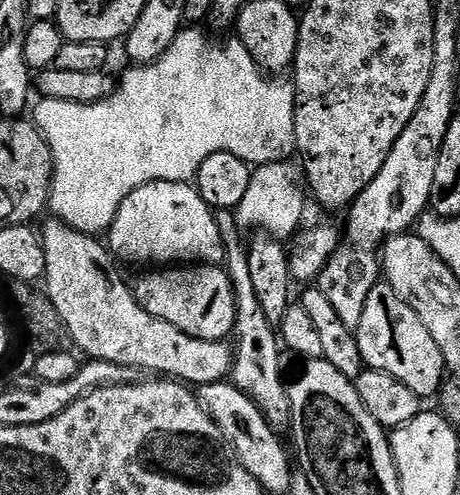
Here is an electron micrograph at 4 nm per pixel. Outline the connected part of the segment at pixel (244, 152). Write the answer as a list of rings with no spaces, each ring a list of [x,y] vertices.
[[[182,29],[175,37],[171,49],[163,53],[155,62],[148,65],[133,65],[128,68],[122,79],[116,84],[115,90],[109,98],[99,101],[95,105],[79,105],[67,101],[55,101],[54,99],[41,99],[38,107],[32,108],[32,122],[35,124],[42,137],[53,154],[53,188],[49,191],[48,210],[56,218],[61,219],[68,227],[82,231],[85,235],[101,237],[108,232],[110,225],[115,221],[119,213],[119,205],[135,189],[139,189],[144,183],[155,181],[171,181],[172,183],[184,183],[192,180],[197,174],[199,165],[211,157],[211,153],[235,153],[244,163],[260,165],[263,163],[280,163],[294,154],[297,142],[295,141],[295,113],[293,112],[293,89],[288,82],[276,83],[276,78],[262,72],[257,62],[247,53],[240,39],[230,37],[226,43],[212,43],[201,29]]]

